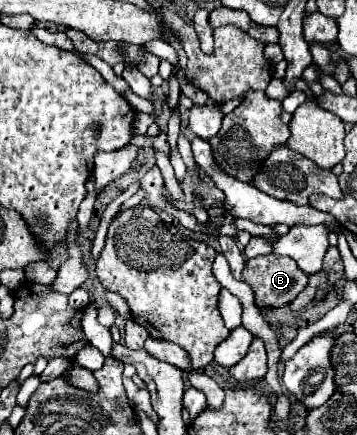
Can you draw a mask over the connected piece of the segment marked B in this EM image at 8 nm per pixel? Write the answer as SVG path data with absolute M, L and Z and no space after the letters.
M264 254L246 262L244 280L252 286L256 306L290 304L306 286L308 276L288 256Z

